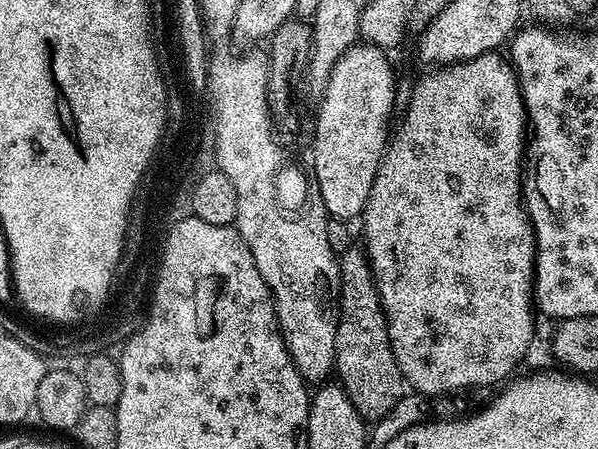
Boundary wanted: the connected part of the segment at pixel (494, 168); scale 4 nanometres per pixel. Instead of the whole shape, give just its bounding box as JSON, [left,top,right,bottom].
[361,52,535,396]

